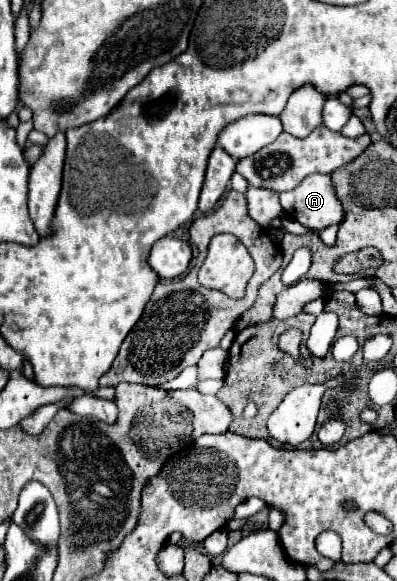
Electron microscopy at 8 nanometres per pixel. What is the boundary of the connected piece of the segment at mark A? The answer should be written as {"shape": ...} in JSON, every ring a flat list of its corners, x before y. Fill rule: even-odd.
{"shape":[[311,175,297,189,279,193,279,199,291,219,313,231,323,231,343,219,331,175]]}

